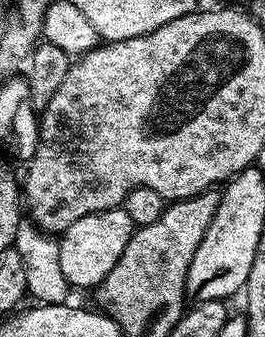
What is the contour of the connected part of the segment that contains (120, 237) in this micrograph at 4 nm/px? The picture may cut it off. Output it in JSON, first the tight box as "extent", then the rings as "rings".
{"extent":[58,207,135,289],"rings":[[[121,207],[98,212],[96,215],[86,215],[72,223],[72,226],[66,228],[58,240],[59,264],[63,269],[65,281],[74,289],[78,287],[97,288],[107,277],[110,256],[117,256],[124,251],[135,228],[132,219]]]}

